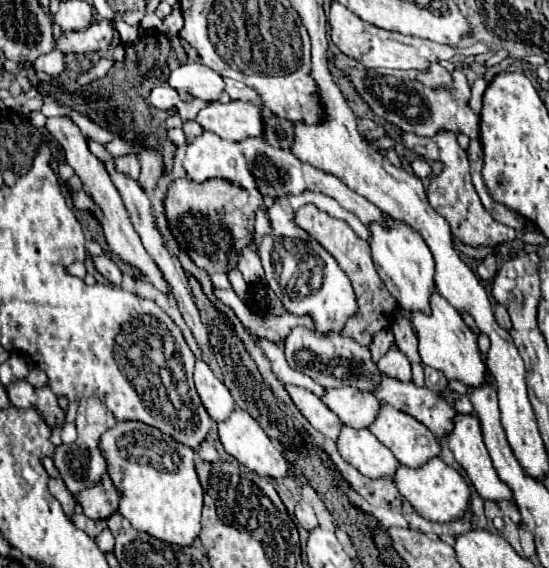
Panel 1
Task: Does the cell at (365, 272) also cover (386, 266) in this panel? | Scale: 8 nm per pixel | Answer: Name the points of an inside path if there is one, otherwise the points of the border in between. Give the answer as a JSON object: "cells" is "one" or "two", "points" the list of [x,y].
{"cells":"two","points":[[369,243],[376,271],[380,274],[388,291],[395,297],[400,311]]}

